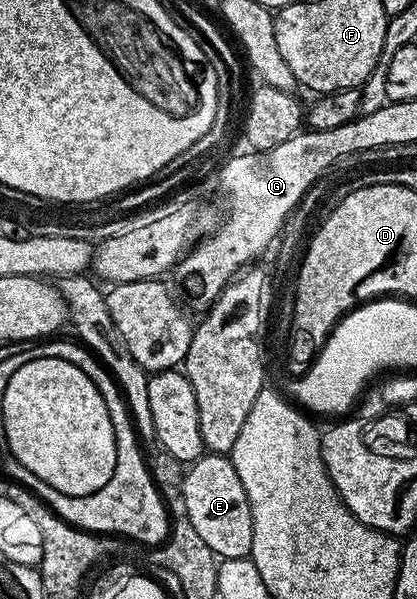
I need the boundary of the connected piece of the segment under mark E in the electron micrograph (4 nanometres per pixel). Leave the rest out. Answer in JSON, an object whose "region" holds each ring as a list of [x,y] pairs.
{"region":[[[207,452],[183,472],[180,482],[182,509],[185,520],[196,527],[200,539],[218,559],[240,559],[249,557],[252,551],[252,511],[244,483],[236,475],[236,467],[229,456]]]}

